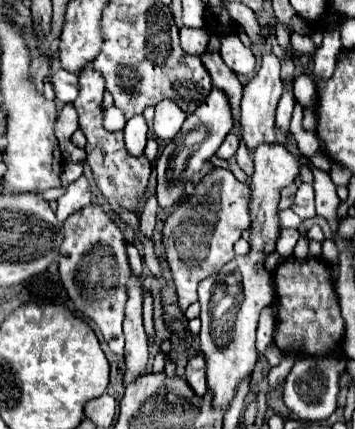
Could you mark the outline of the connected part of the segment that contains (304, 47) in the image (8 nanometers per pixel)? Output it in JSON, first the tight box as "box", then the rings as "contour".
{"box":[291,33,317,55],"contour":[[[293,33],[291,37],[294,55],[313,53],[317,50],[310,36],[303,36]]]}

